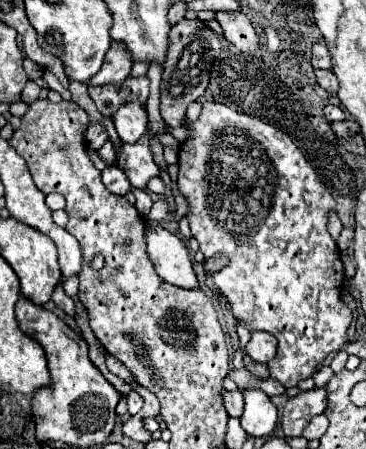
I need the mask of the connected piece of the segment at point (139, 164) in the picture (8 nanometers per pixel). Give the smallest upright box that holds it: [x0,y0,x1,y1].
[115,133,159,189]

